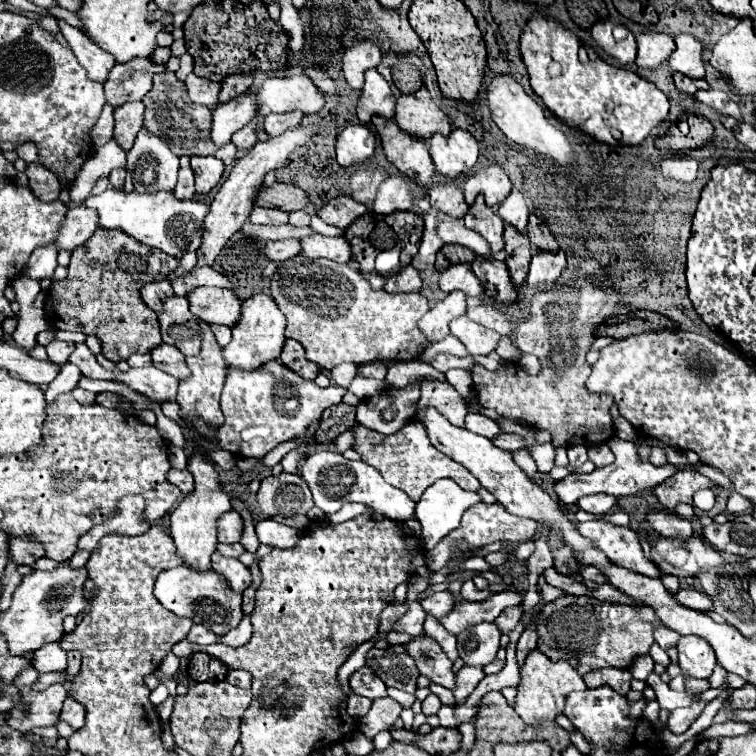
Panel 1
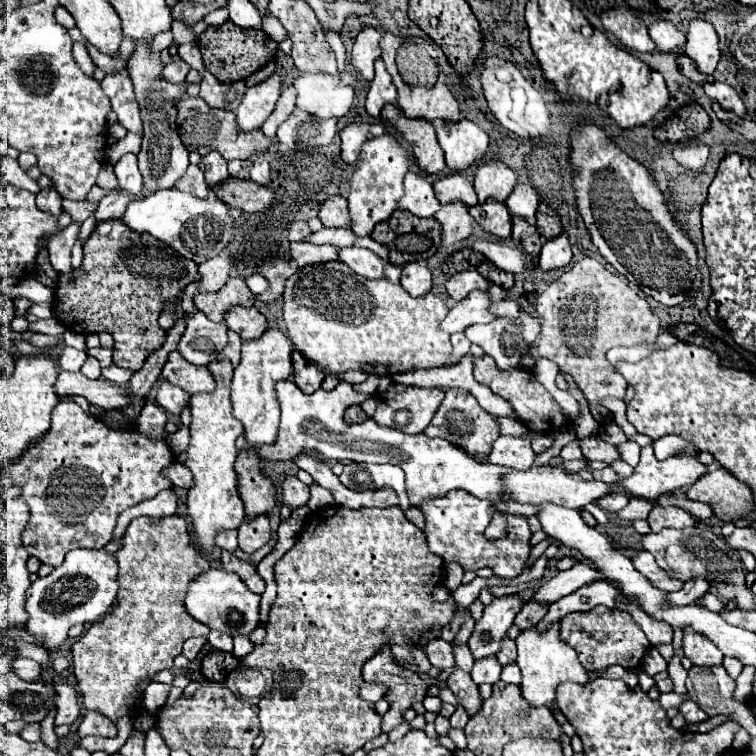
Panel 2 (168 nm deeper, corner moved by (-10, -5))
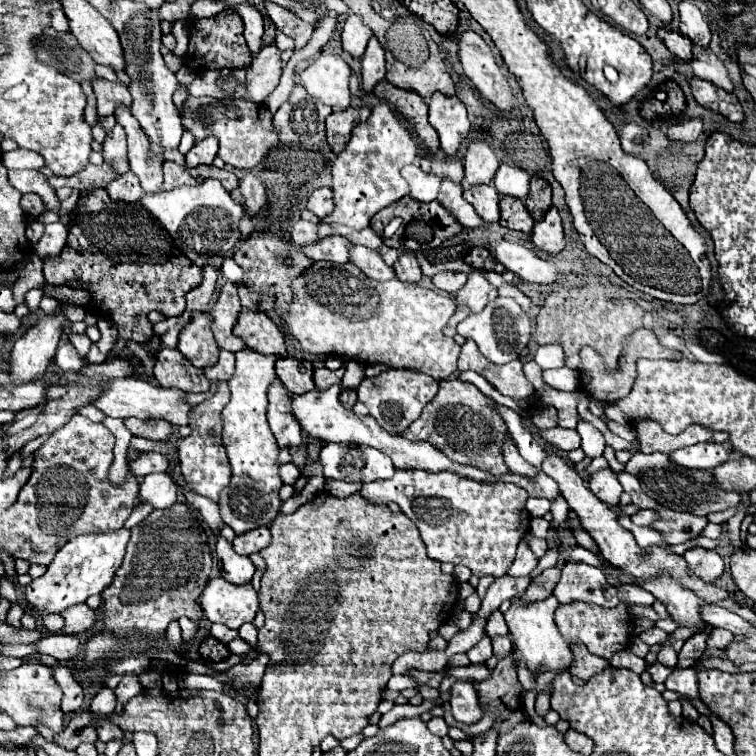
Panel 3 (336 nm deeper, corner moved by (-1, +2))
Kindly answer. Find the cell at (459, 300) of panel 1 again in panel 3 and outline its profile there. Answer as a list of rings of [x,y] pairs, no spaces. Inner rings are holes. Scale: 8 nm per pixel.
[[[473,272],[469,274],[467,284],[457,292],[455,300],[457,300],[457,310],[461,308],[469,308],[471,314],[477,314],[483,310],[485,304],[489,304],[491,300],[497,298],[497,288],[491,286],[483,274]]]

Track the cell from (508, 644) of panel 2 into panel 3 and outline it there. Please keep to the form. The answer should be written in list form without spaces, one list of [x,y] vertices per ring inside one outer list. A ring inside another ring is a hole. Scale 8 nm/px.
[[[497,610],[497,614],[493,614],[493,618],[489,618],[489,622],[487,622],[487,636],[495,638],[495,636],[507,636],[507,634],[509,634],[509,630],[505,626],[503,614]]]

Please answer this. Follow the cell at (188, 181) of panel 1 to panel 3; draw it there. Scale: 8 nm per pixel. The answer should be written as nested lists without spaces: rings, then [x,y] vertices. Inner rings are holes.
[[[165,162],[163,164],[163,174],[165,174],[165,180],[163,180],[163,188],[165,190],[171,190],[171,188],[177,188],[181,184],[189,184],[193,186],[197,180],[189,174],[189,168],[185,164],[177,164],[177,162]]]

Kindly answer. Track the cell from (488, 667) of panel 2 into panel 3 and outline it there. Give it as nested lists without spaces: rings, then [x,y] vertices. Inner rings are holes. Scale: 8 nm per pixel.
[[[481,638],[481,642],[477,642],[477,646],[473,646],[469,652],[467,652],[471,664],[485,664],[493,652],[491,652],[491,640],[489,638]]]

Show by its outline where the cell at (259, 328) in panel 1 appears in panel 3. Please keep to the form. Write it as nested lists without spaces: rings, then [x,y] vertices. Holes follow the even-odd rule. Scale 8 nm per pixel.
[[[243,348],[235,356],[237,368],[229,380],[231,400],[223,408],[223,446],[233,476],[227,488],[227,496],[221,496],[219,508],[225,524],[231,526],[235,534],[243,534],[245,530],[269,526],[273,522],[273,518],[279,514],[279,488],[283,486],[283,482],[279,478],[277,442],[273,442],[273,432],[267,424],[267,390],[269,384],[277,378],[277,356],[263,356],[251,348]]]

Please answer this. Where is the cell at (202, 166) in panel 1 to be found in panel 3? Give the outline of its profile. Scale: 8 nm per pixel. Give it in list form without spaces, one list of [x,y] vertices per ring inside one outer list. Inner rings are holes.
[[[213,136],[197,142],[185,156],[185,164],[189,168],[195,168],[195,166],[201,166],[201,164],[213,164],[217,156],[217,140]]]

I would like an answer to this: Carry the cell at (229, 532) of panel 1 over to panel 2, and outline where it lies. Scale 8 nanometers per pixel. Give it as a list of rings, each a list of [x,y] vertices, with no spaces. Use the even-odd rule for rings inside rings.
[[[256,517],[254,521],[244,519],[238,527],[238,543],[244,553],[254,553],[270,541],[270,525],[266,517]]]

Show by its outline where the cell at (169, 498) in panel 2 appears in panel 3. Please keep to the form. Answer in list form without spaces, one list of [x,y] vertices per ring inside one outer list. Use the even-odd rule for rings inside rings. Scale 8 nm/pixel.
[[[149,474],[141,482],[139,490],[139,502],[151,504],[153,508],[169,508],[175,504],[177,498],[177,486],[169,478],[169,474]]]

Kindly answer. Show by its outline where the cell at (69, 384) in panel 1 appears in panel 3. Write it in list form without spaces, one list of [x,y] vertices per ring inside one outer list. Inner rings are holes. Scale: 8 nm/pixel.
[[[71,334],[71,336],[69,336],[69,342],[77,348],[79,356],[81,356],[83,360],[87,360],[87,354],[89,354],[89,348],[93,346],[93,342],[91,342],[85,334]]]

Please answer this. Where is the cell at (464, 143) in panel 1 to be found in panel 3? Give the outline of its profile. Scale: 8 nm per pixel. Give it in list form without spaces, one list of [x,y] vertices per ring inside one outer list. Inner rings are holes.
[[[435,92],[429,102],[429,124],[437,130],[441,150],[453,156],[469,134],[469,118],[457,96]]]

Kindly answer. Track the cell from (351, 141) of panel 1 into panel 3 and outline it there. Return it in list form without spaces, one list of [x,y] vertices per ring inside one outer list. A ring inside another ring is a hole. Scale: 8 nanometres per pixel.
[[[347,108],[343,112],[333,112],[327,118],[327,142],[335,154],[339,154],[349,138],[351,130],[359,124],[359,112],[355,108]]]

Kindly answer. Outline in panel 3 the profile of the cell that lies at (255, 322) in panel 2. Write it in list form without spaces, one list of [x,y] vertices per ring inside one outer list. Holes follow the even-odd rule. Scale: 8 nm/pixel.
[[[243,308],[239,312],[233,334],[237,334],[249,348],[261,354],[287,356],[283,334],[275,326],[275,322],[263,312],[253,312],[249,308]]]

